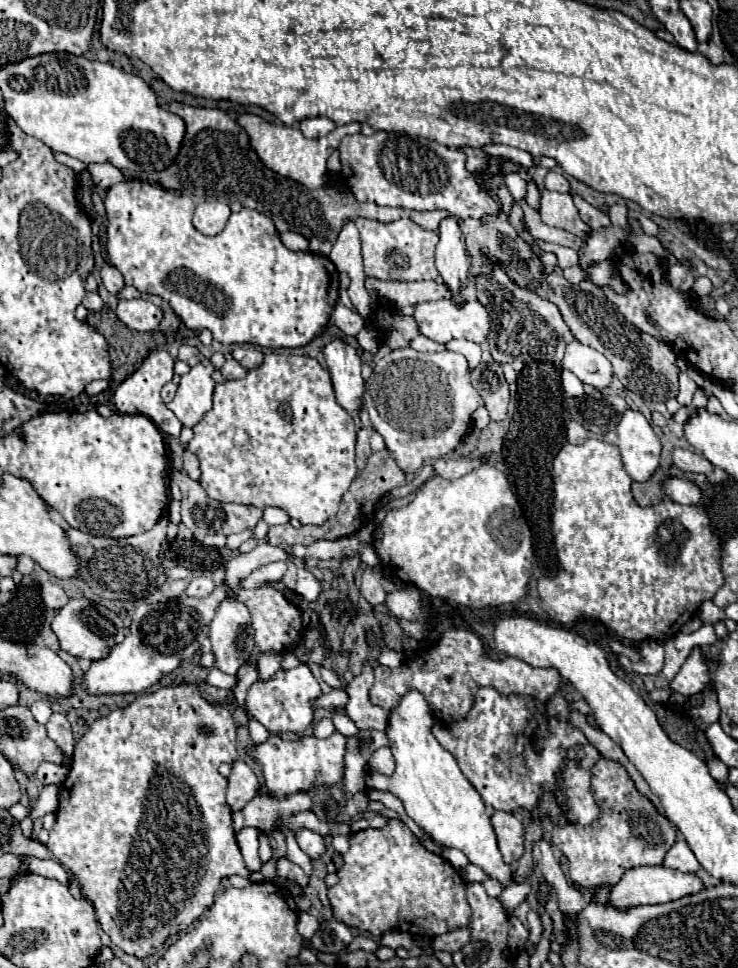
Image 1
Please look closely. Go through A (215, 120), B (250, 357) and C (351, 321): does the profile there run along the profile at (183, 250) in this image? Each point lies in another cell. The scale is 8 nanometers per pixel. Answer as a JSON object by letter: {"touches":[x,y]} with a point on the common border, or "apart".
{"A":{"touches":[266,216]},"B":{"touches":[249,344]},"C":{"touches":[332,311]}}

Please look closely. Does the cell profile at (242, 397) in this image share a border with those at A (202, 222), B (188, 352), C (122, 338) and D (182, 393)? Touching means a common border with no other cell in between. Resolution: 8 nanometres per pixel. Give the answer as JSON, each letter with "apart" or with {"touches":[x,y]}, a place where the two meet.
{"A":"apart","B":"apart","C":"apart","D":{"touches":[209,410]}}

